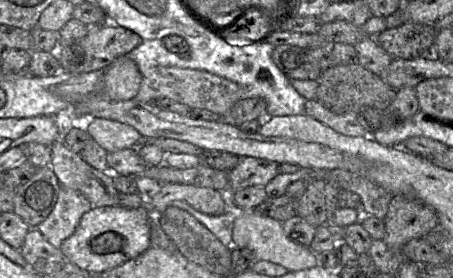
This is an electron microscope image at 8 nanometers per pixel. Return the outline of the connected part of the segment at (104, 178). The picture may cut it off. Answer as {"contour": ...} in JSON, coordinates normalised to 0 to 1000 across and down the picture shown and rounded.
{"contour":[[[139,504],[110,525],[110,597],[132,662],[188,705],[205,748],[260,737],[263,691],[252,669],[252,626],[219,615],[157,543]]]}

